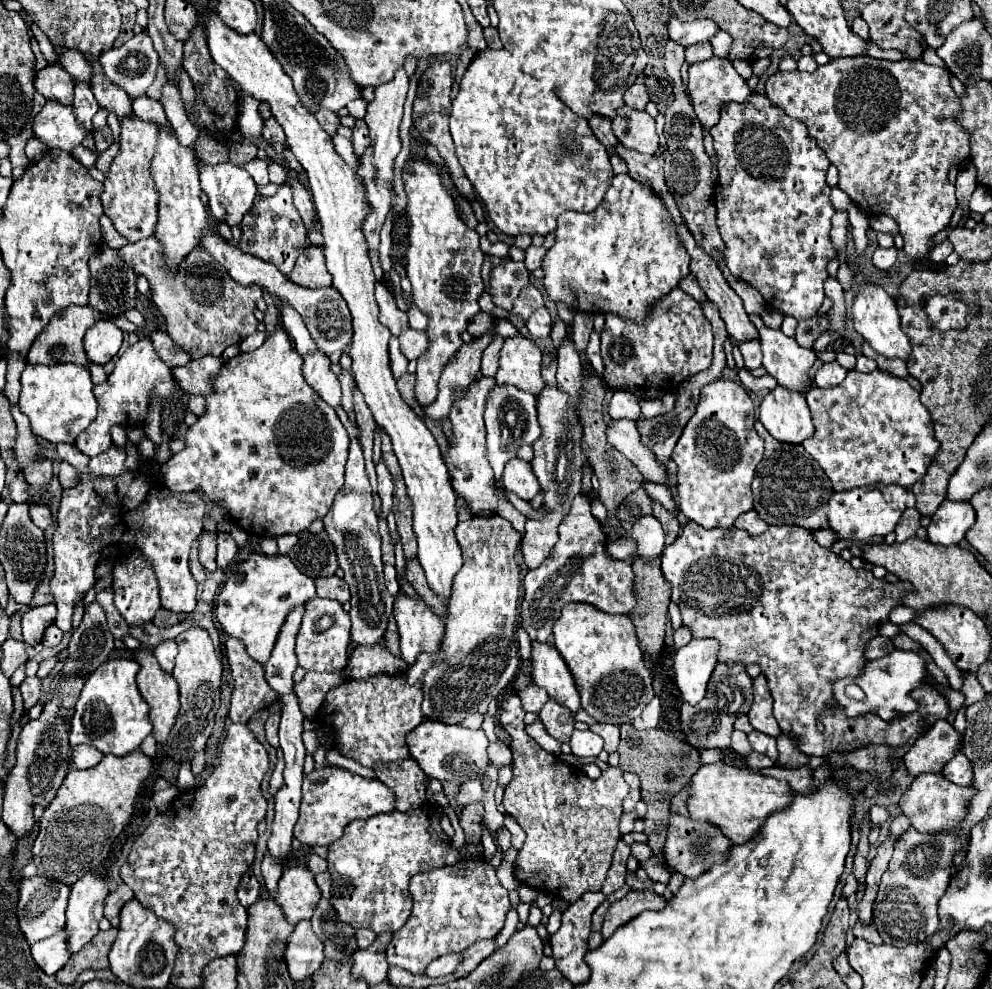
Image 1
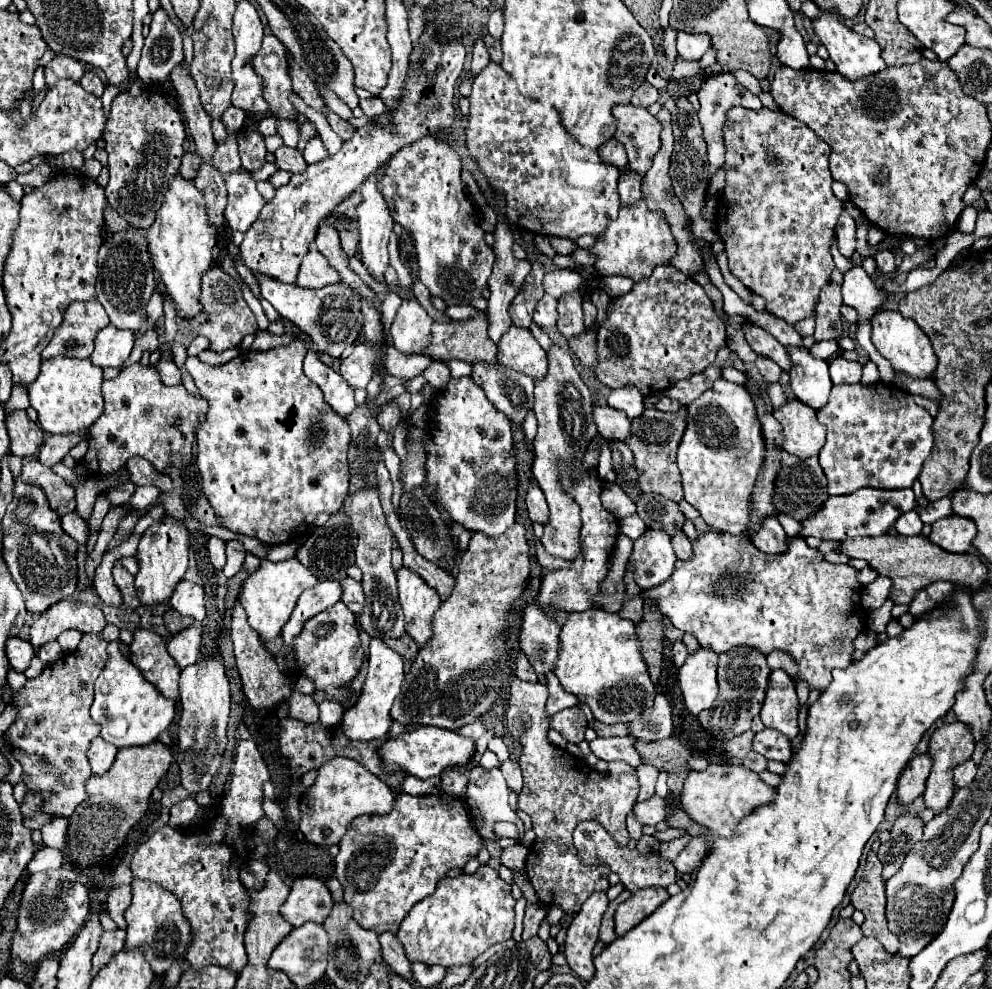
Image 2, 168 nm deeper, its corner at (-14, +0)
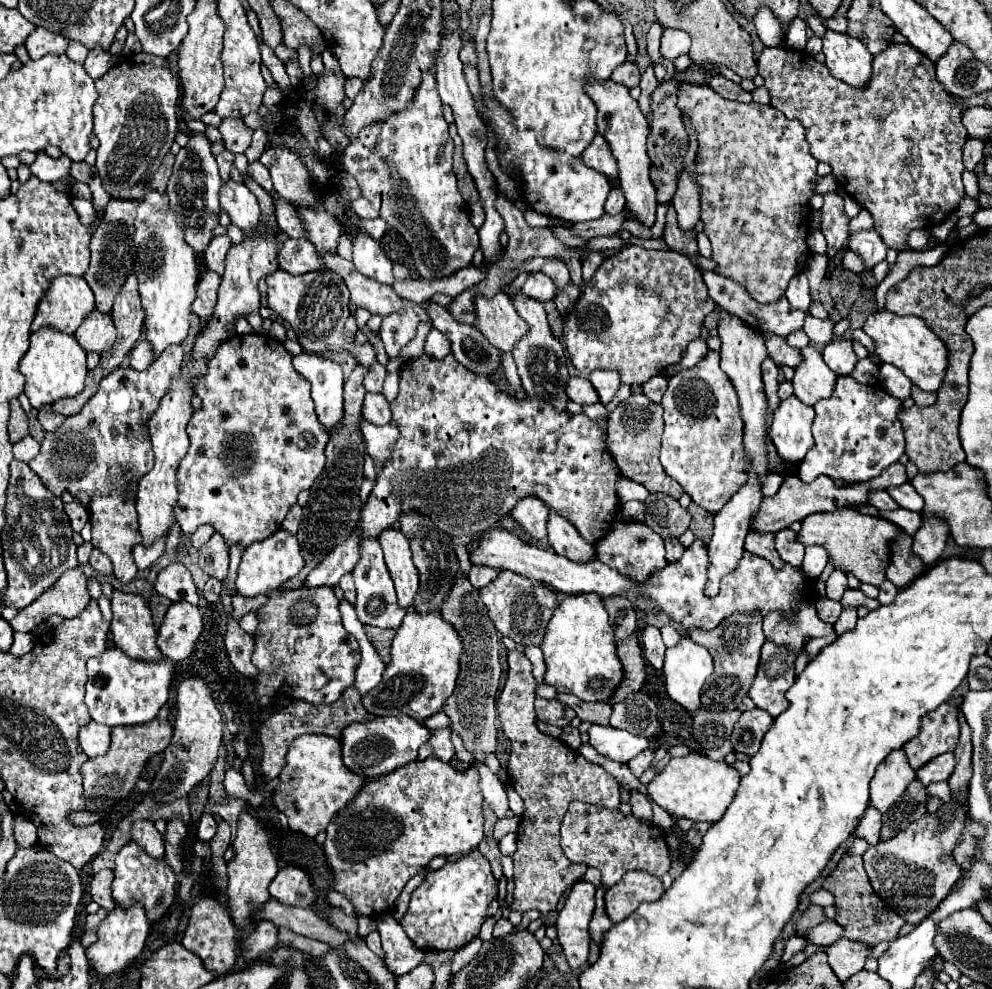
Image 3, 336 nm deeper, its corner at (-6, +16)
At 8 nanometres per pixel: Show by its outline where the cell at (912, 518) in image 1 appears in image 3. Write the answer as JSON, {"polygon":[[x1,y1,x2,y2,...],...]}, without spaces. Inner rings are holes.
{"polygon":[[871,492,871,496,869,496,869,504,871,506,875,506,877,510,881,510,881,512,887,512,887,510,897,510,899,506,895,504,895,500,891,500,891,496,887,494,887,492]]}

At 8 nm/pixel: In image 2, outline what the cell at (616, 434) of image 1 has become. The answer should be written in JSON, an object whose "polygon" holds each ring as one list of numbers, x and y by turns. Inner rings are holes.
{"polygon":[[593,406,593,422,597,424,599,434,607,440,623,440,631,428,627,416,609,406]]}

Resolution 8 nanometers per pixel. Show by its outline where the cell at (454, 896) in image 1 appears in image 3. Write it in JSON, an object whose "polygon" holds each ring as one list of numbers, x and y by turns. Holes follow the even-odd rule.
{"polygon":[[473,850,461,860,447,862,443,868,425,876,423,884,411,894,409,910,399,920,407,936,421,950,457,950,471,938,479,936,479,930,487,918,491,902,497,898,499,882,491,872,487,858]]}

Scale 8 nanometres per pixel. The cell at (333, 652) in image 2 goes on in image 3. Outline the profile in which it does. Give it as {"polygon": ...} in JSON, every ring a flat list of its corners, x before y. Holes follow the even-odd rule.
{"polygon":[[319,586,273,592,257,614,261,620,253,652,253,664,259,668,257,696,285,692,313,704,331,704,353,686,355,668,361,658,359,644,339,620,339,600,333,588]]}

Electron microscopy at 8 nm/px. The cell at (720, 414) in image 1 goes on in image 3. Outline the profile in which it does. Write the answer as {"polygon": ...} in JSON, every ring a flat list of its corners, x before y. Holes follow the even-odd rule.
{"polygon":[[707,352,707,356,697,366,671,376,669,388,661,404,665,408,665,432,661,442,661,464,665,472,683,486,683,490,693,498,695,504,703,506,711,514,717,514,747,478,743,450,743,420,739,416,735,388,719,368,719,352]]}

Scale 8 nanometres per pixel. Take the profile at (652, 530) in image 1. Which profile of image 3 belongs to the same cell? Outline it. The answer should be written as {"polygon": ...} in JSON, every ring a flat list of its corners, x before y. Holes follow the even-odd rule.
{"polygon":[[617,520,611,526,611,532,607,532,607,536,603,536,603,540,597,542,597,558,611,566,613,570,633,578,633,580,647,580,655,570,663,568,663,564,667,564,665,560,665,542,657,532,651,532,651,528,647,528,643,522,623,522]]}

